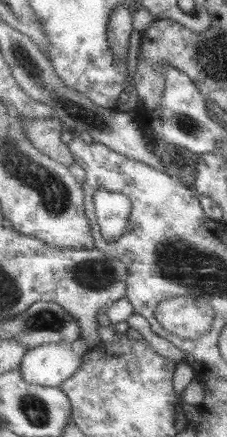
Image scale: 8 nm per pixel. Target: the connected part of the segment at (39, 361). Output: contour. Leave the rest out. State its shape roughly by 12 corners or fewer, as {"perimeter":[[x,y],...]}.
{"perimeter":[[86,340],[27,350],[26,381],[62,387],[93,348]]}

